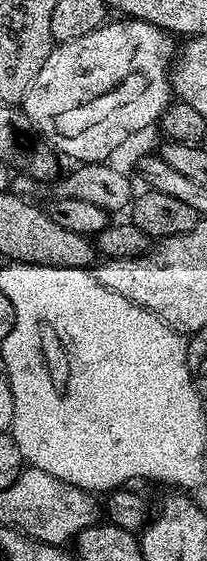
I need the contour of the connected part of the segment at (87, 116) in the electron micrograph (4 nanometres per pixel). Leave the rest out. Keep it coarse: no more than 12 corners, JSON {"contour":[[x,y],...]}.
{"contour":[[110,20],[54,44],[25,121],[105,163],[171,104],[174,38]]}

